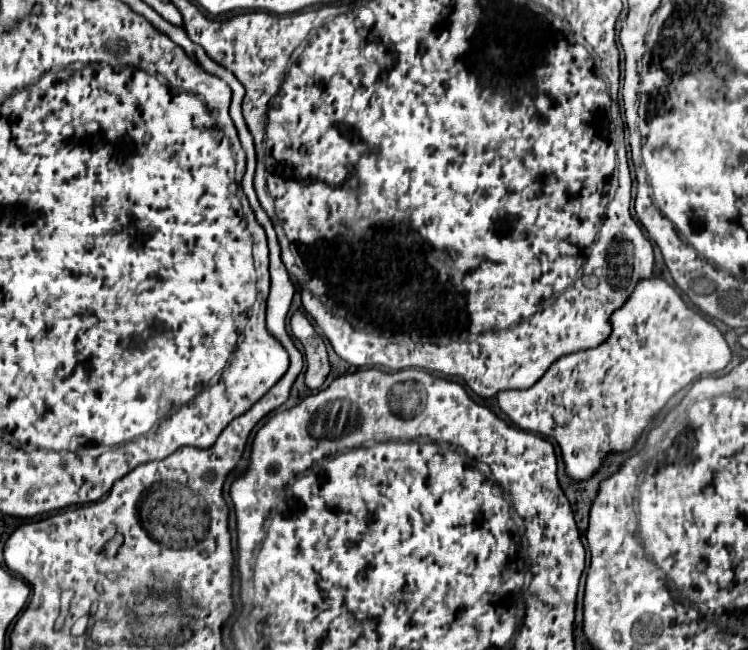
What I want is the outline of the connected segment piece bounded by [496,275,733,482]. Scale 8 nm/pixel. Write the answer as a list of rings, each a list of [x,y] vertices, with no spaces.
[[[653,275],[648,280],[640,280],[624,306],[610,316],[612,334],[604,344],[576,352],[574,366],[572,356],[558,358],[528,390],[502,390],[496,394],[498,406],[518,428],[554,438],[562,450],[566,474],[574,482],[586,482],[600,470],[608,454],[624,454],[632,450],[644,428],[662,412],[674,394],[696,378],[716,374],[728,366],[732,351],[716,323],[720,324],[720,320],[702,312],[688,294],[676,286],[676,282],[670,284],[661,275]]]

